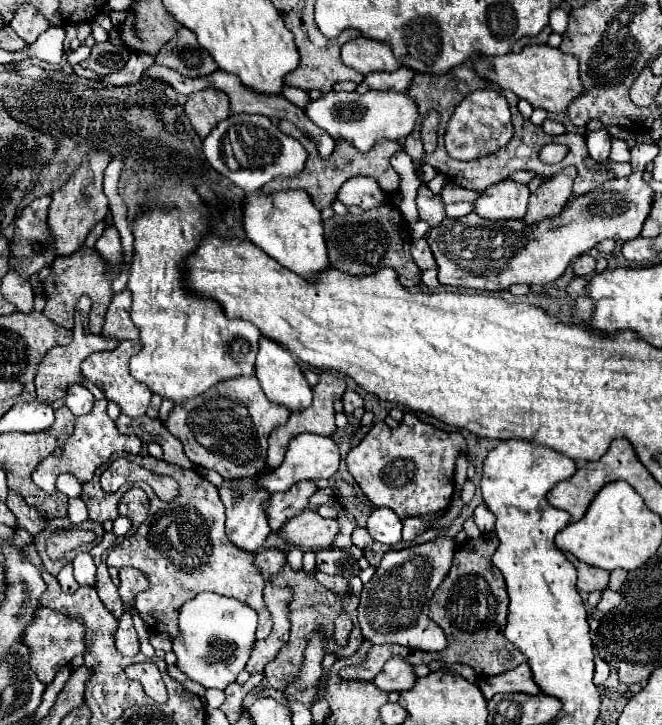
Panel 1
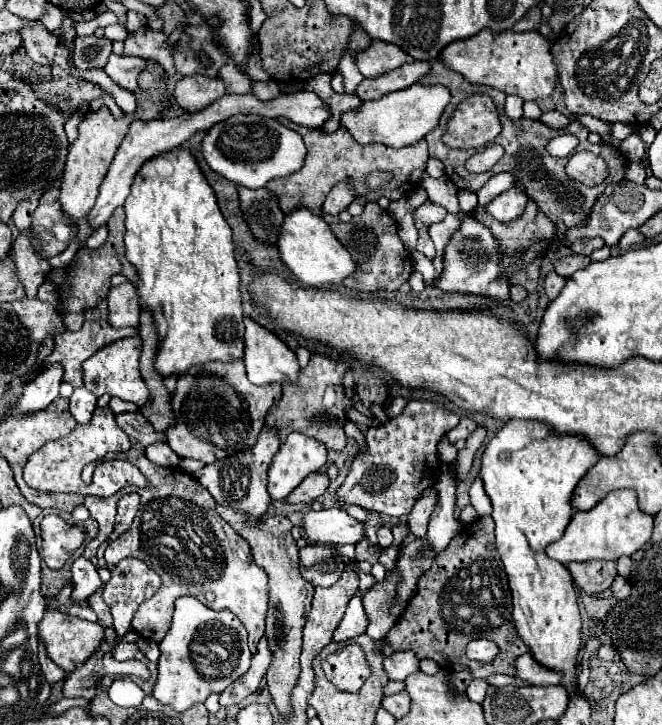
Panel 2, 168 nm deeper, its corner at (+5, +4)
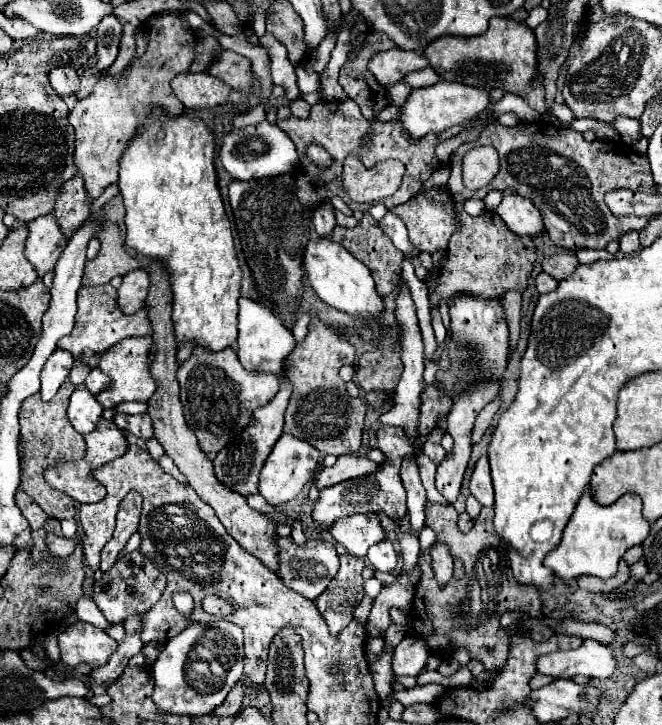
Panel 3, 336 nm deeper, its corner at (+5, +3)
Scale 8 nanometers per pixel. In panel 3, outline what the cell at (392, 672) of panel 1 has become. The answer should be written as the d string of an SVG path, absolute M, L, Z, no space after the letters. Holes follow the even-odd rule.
M412 636L404 638L394 650L394 662L392 662L394 674L418 676L424 670L428 656L430 656L430 650L422 638L412 638Z

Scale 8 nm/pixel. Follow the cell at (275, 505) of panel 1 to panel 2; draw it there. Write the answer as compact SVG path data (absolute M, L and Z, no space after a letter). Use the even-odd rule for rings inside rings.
M320 471L310 473L284 501L286 503L292 503L292 505L312 503L312 501L316 501L326 491L328 485L330 485L330 481L328 481L328 475L326 473L320 473Z

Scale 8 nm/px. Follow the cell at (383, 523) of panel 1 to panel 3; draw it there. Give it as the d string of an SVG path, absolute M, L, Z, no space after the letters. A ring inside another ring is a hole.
M384 540L368 550L368 560L374 566L374 570L378 570L378 572L392 572L396 568L398 556L394 552L392 542Z

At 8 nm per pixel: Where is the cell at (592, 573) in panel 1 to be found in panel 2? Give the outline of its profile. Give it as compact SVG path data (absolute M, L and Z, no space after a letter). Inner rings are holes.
M584 561L584 563L568 563L568 571L574 583L588 595L606 591L610 583L616 579L616 563L614 561Z

